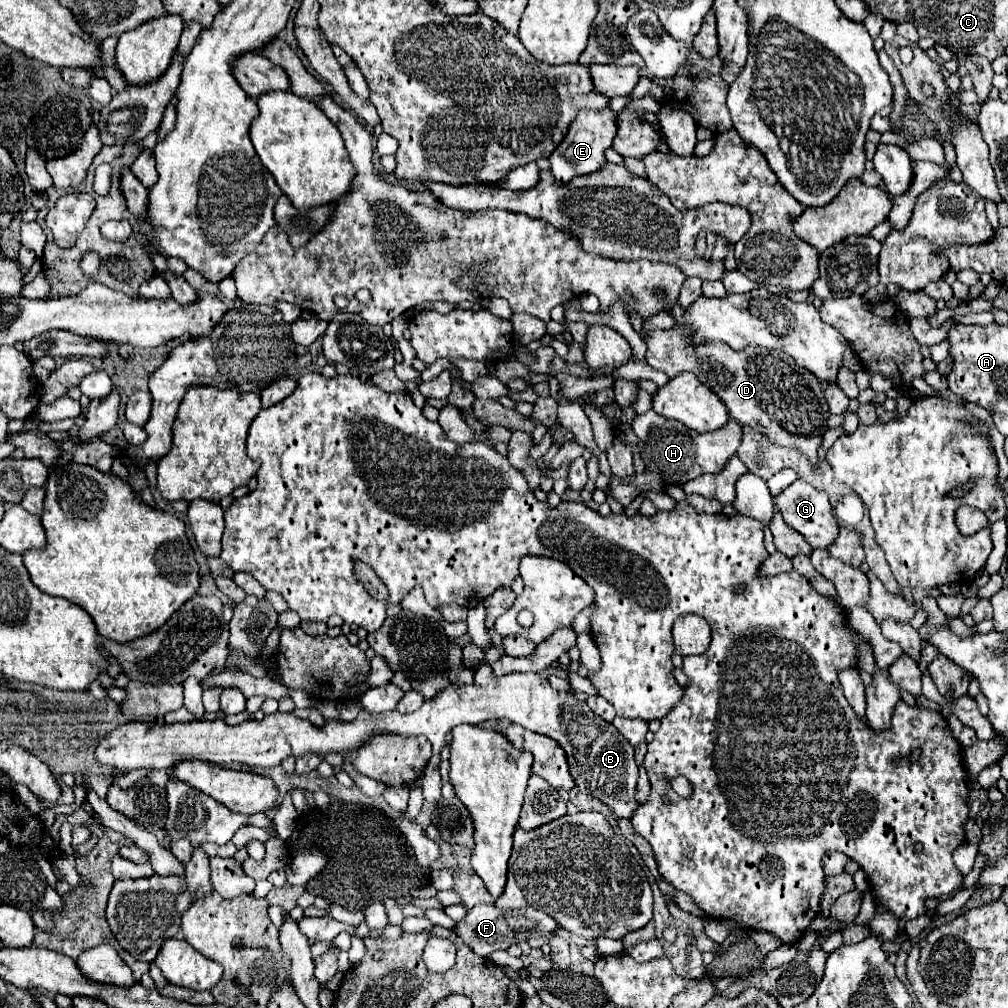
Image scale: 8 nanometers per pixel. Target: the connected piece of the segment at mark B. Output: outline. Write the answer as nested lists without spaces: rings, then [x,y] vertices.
[[[484,660],[476,670],[476,680],[472,684],[450,684],[438,692],[432,700],[426,700],[418,712],[400,714],[398,710],[372,714],[362,710],[352,722],[340,720],[340,706],[334,700],[320,700],[320,714],[324,716],[324,726],[314,726],[310,720],[302,720],[292,712],[268,714],[262,722],[248,720],[238,726],[228,726],[224,720],[212,722],[128,722],[120,724],[116,730],[108,732],[102,742],[94,748],[94,758],[98,764],[108,766],[116,774],[128,774],[138,768],[160,770],[170,768],[178,760],[198,758],[220,766],[246,764],[250,768],[274,768],[282,764],[288,756],[300,758],[304,754],[338,754],[354,752],[370,742],[370,738],[380,734],[398,734],[406,738],[426,736],[434,752],[442,752],[446,746],[446,736],[452,728],[460,724],[480,724],[490,718],[506,718],[520,724],[532,732],[554,738],[568,754],[570,774],[580,792],[602,800],[614,808],[618,818],[632,818],[638,808],[634,800],[638,766],[634,760],[634,748],[628,740],[606,720],[600,720],[590,712],[590,708],[568,692],[554,690],[544,674],[532,672],[512,672],[506,676],[494,676],[490,664]]]

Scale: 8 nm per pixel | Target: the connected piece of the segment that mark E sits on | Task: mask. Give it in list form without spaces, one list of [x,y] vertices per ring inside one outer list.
[[[606,108],[606,112],[590,112],[590,110],[578,112],[578,116],[576,116],[574,124],[570,124],[568,134],[564,136],[562,144],[558,144],[558,148],[550,156],[550,166],[552,166],[550,172],[554,174],[558,184],[566,184],[574,176],[596,172],[604,164],[604,160],[606,160],[604,150],[608,146],[612,146],[614,136],[616,136],[616,124],[614,124],[614,116],[612,116],[610,108]]]

